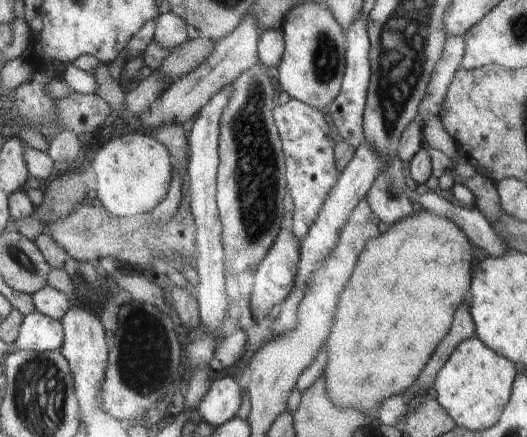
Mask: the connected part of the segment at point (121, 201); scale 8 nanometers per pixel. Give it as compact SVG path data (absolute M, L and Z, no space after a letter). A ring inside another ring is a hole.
M146 132L126 133L108 141L94 156L98 196L108 212L119 220L152 213L171 194L175 166L171 152Z

